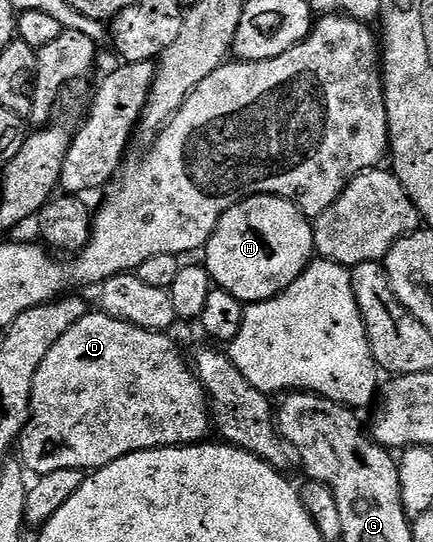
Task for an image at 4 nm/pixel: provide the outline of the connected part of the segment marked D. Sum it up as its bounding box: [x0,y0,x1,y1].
[20,313,212,476]

